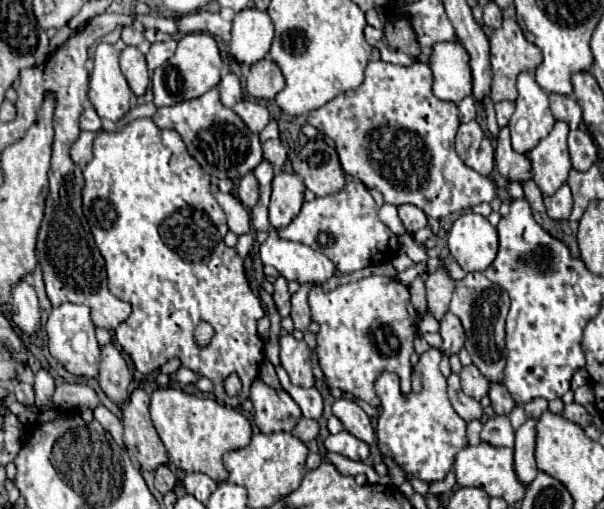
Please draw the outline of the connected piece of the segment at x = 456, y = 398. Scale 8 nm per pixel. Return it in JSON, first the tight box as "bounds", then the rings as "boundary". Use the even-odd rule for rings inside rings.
{"bounds":[449,373,483,423],"boundary":[[[453,373],[449,379],[449,399],[453,403],[453,409],[457,411],[457,415],[461,419],[465,419],[467,423],[473,421],[473,419],[481,419],[483,415],[483,407],[479,401],[473,401],[471,397],[467,397],[463,391],[461,391],[461,385],[459,385],[459,377]]]}

